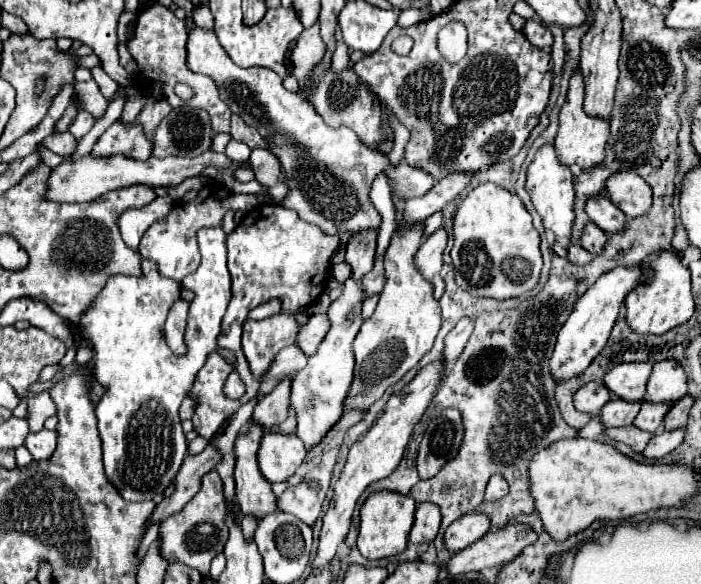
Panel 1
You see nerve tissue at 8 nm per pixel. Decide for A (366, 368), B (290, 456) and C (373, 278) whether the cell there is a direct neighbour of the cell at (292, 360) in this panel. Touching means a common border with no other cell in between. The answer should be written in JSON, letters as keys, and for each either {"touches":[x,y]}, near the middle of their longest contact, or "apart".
{"A":"apart","B":"apart","C":"apart"}

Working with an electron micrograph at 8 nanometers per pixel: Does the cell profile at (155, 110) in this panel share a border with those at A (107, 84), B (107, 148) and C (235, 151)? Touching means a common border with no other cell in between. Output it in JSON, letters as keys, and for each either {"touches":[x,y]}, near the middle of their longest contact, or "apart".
{"A":"apart","B":{"touches":[144,131]},"C":"apart"}

